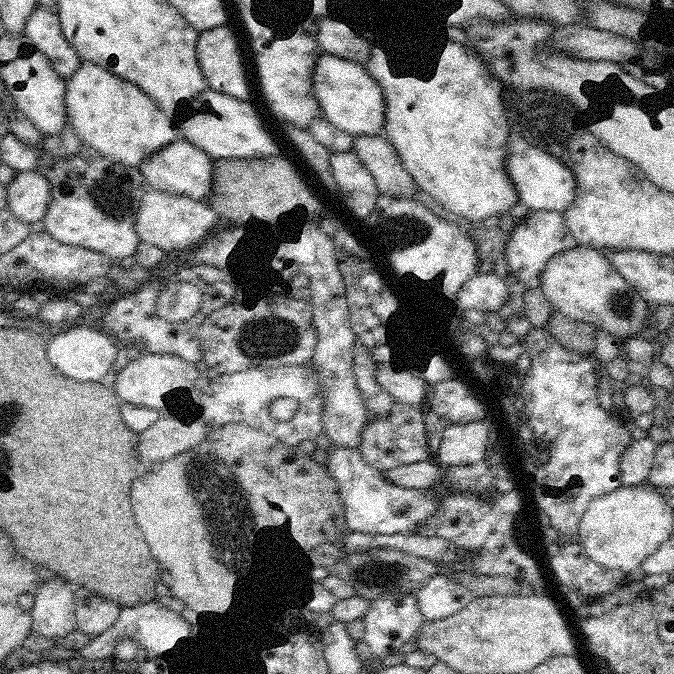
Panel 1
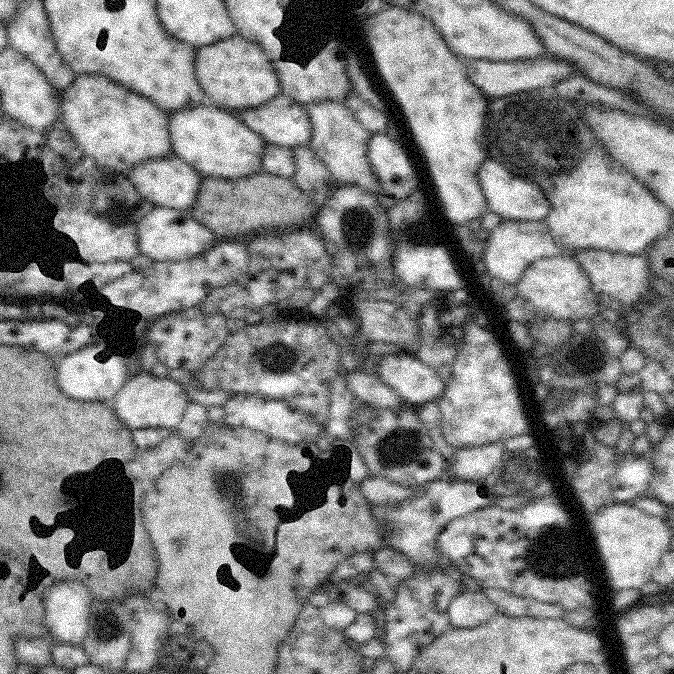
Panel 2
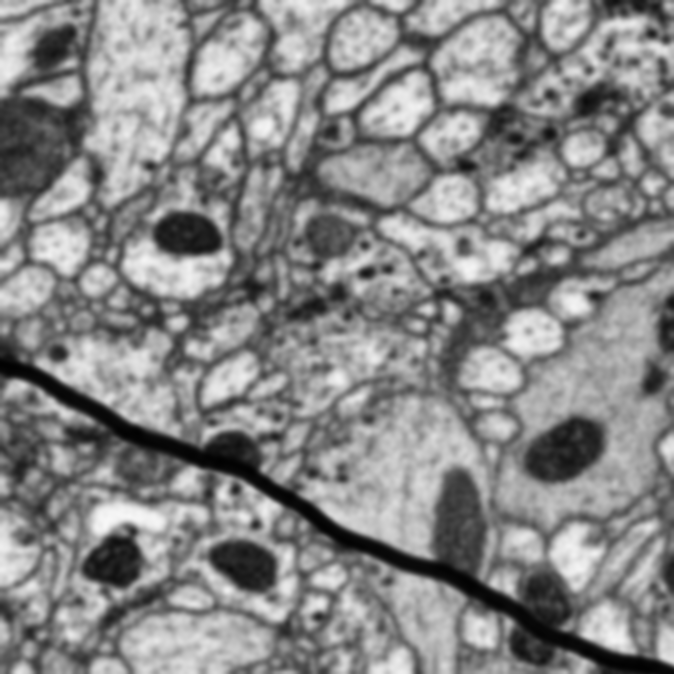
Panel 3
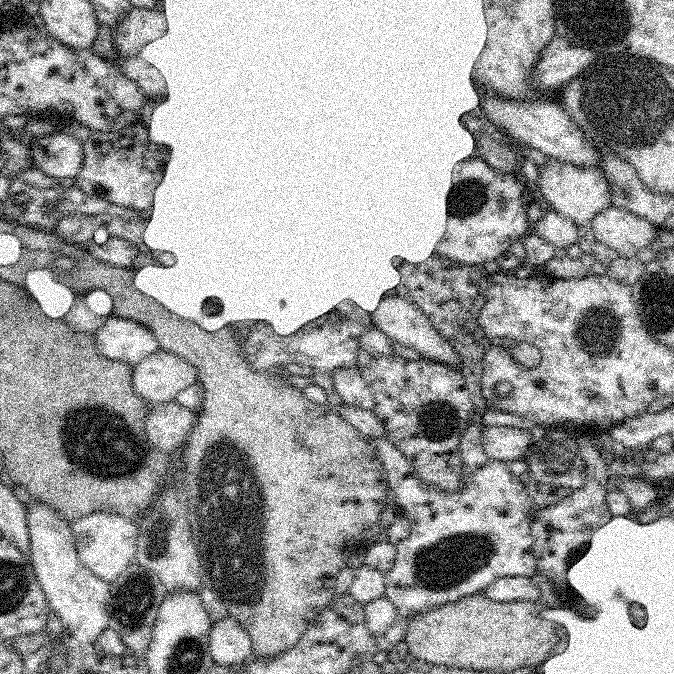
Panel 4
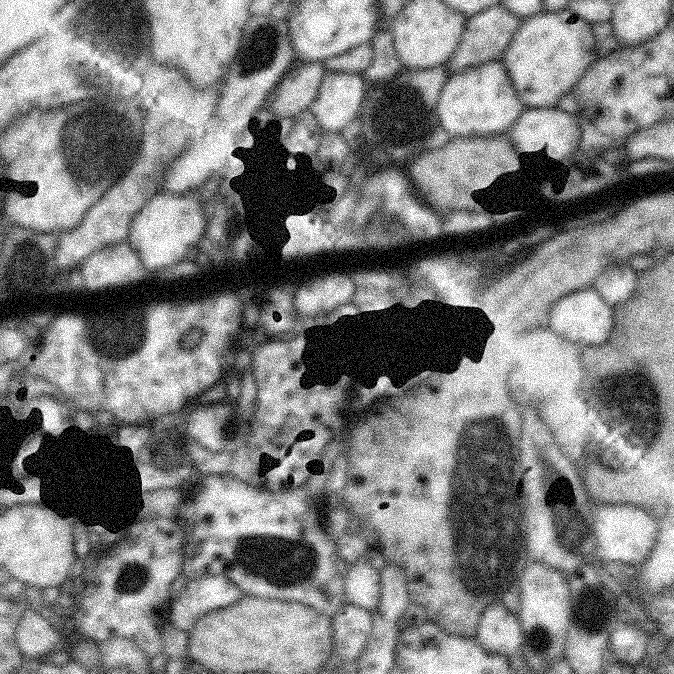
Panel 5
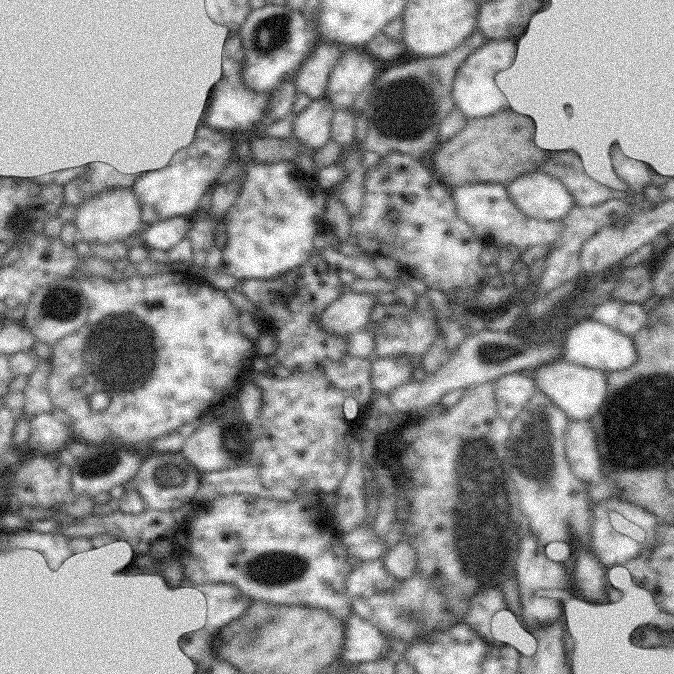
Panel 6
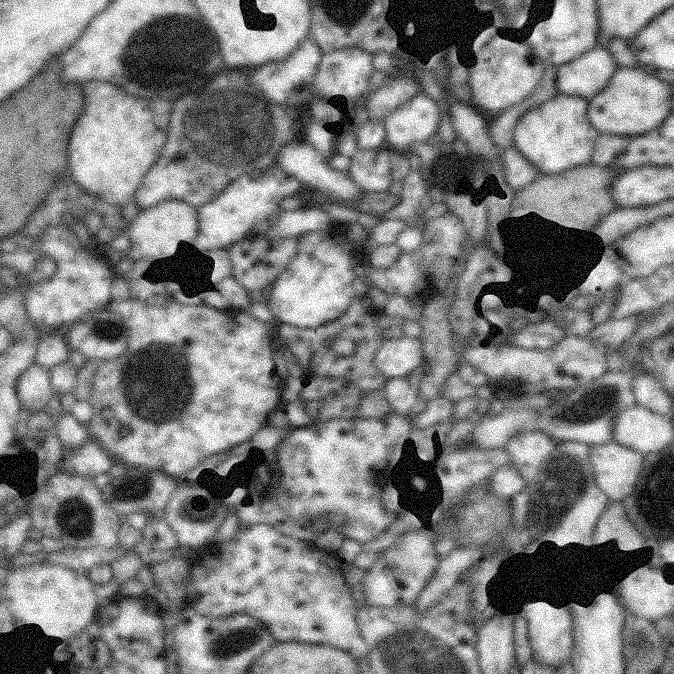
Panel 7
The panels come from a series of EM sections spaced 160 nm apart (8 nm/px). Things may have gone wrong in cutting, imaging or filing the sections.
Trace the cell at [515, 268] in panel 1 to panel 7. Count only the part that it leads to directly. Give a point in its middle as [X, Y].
[255, 196]

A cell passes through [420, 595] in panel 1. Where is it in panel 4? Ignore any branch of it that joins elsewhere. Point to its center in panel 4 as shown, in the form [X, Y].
[507, 589]

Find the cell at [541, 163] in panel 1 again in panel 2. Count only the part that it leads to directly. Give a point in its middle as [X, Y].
[513, 198]

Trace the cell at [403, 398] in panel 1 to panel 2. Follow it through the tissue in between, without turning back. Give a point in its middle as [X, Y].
[380, 396]

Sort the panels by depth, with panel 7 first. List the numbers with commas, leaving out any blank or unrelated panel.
7, 6, 5, 4, 3, 2, 1

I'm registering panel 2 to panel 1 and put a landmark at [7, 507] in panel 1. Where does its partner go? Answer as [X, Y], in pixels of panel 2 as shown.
[24, 526]

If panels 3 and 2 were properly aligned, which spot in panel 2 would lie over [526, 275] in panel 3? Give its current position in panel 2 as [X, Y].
[85, 318]

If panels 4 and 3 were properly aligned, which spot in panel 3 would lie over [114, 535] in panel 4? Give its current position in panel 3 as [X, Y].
[570, 536]

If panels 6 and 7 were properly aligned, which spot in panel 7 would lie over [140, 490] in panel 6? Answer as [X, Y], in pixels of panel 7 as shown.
[157, 521]

